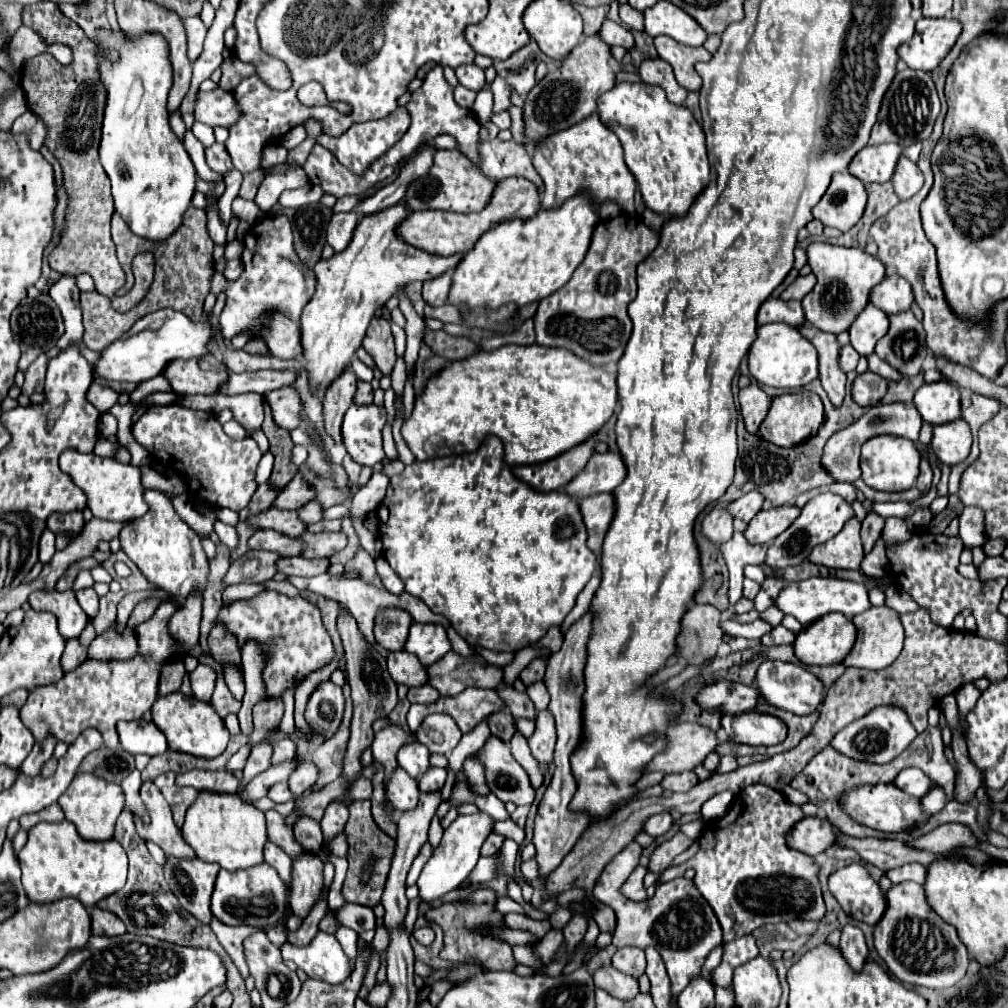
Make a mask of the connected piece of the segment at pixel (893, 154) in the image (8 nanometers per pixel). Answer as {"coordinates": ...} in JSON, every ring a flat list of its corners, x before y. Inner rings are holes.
{"coordinates":[[884,143,878,147,868,145,856,153,848,171,864,183,886,183,892,179,902,153,904,147,896,143]]}

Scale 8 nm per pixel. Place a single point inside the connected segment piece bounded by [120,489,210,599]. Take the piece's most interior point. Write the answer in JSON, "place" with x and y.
{"place":[169,554]}

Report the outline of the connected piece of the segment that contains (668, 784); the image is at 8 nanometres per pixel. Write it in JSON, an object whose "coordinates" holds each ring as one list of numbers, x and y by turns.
{"coordinates":[[670,773,664,777,662,787,668,791,690,791,698,781,700,779,694,773]]}

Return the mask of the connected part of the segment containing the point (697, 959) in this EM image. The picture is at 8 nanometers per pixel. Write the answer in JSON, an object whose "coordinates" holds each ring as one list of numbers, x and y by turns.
{"coordinates":[[610,861,594,887,596,899,610,905,616,913,616,931,612,943,616,947,636,945,640,949,646,947,658,949,658,953,666,963,672,981,672,993,676,997,690,983,694,973,700,973,706,955,722,943,722,929,718,925,718,919,714,917,710,905,706,905,706,899,698,893,696,885,692,881,688,883,686,877,676,877,668,883,662,883,656,887,652,899,644,903,634,903,626,899,620,891,626,875,616,877,614,871,616,871,614,861]]}

